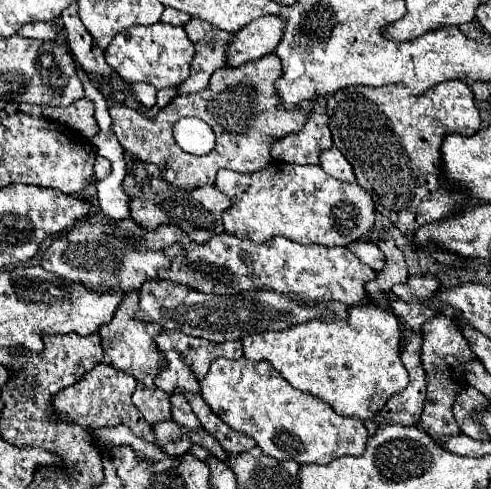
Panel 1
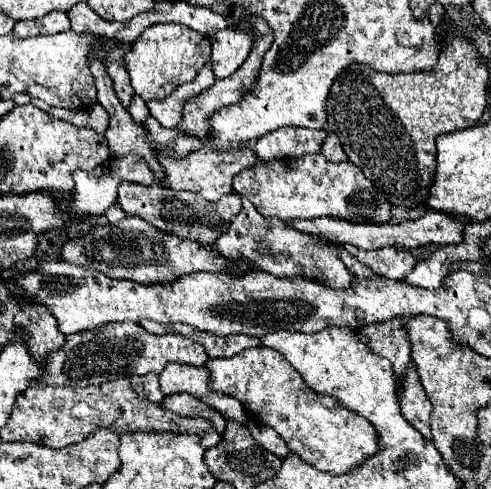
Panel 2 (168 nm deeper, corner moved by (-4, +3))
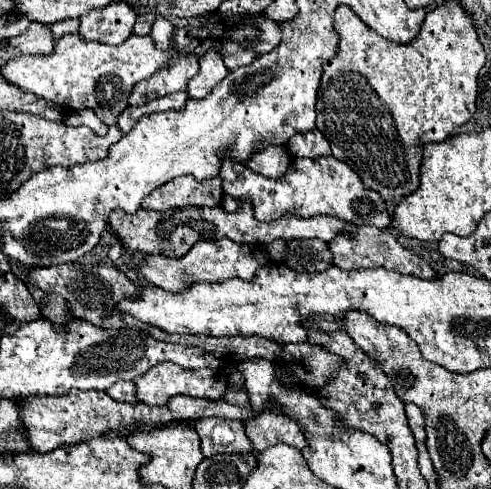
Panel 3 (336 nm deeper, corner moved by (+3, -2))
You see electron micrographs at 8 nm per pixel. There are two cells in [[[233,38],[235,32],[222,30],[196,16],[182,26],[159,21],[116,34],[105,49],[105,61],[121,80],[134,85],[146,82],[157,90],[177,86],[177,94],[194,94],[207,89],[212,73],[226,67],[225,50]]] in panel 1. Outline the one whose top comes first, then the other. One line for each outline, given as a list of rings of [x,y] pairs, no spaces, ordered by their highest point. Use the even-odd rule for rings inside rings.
[[[196,16],[182,28],[194,44],[195,53],[188,78],[177,86],[177,94],[194,94],[207,89],[212,73],[226,67],[225,50],[235,38],[235,32],[222,30]]]
[[[159,21],[154,25],[130,27],[116,34],[105,49],[105,61],[121,80],[132,82],[134,85],[146,82],[160,90],[178,86],[188,78],[194,53],[194,44],[188,39],[182,26]]]

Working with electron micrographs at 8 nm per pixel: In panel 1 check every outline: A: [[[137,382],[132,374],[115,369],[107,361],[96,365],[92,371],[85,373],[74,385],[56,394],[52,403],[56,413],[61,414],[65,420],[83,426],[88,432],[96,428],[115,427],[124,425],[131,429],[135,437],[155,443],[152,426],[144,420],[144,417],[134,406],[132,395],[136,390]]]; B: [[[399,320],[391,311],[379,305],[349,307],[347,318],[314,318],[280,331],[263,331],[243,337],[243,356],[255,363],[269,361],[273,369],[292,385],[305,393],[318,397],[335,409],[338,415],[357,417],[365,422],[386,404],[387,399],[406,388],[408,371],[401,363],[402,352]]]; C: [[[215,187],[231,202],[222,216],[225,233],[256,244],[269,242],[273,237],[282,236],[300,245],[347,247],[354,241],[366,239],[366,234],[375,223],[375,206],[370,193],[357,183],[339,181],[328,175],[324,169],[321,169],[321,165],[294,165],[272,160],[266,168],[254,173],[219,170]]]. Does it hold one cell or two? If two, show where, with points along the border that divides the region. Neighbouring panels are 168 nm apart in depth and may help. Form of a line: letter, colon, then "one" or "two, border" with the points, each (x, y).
A: one
B: one
C: one

